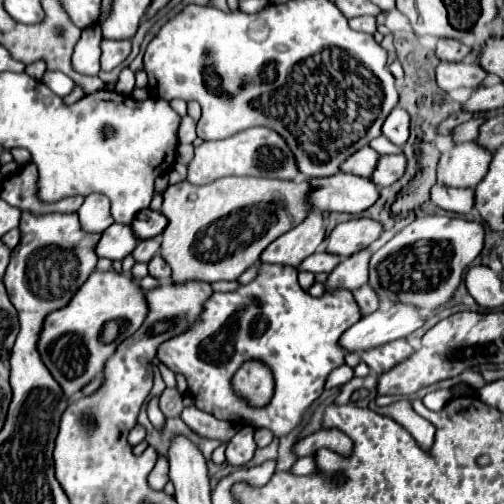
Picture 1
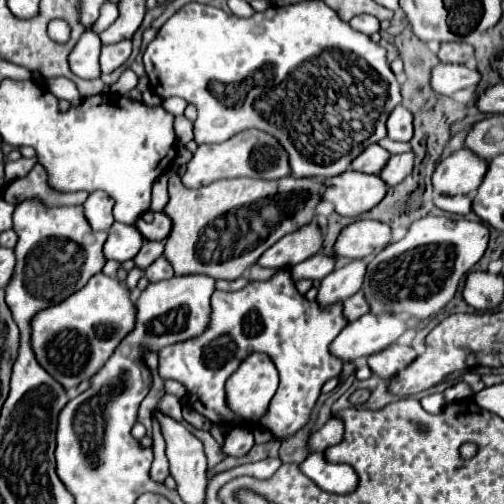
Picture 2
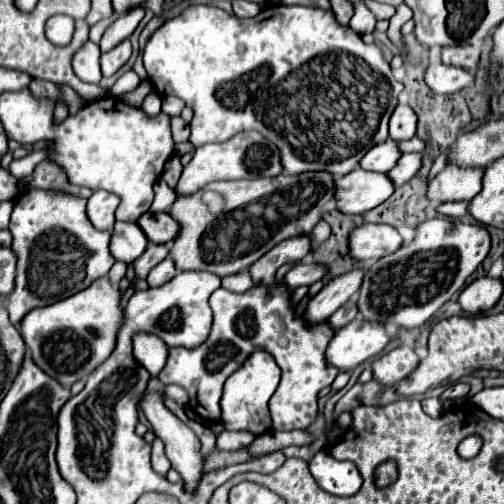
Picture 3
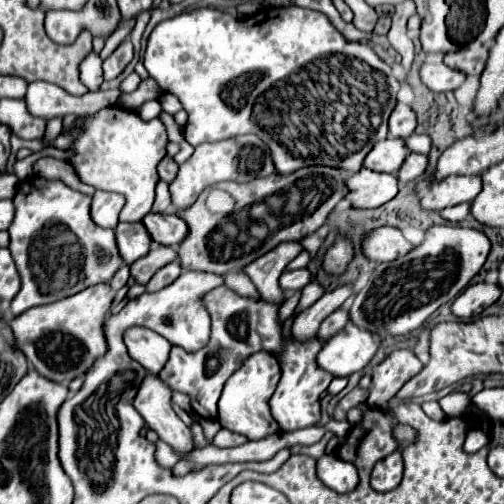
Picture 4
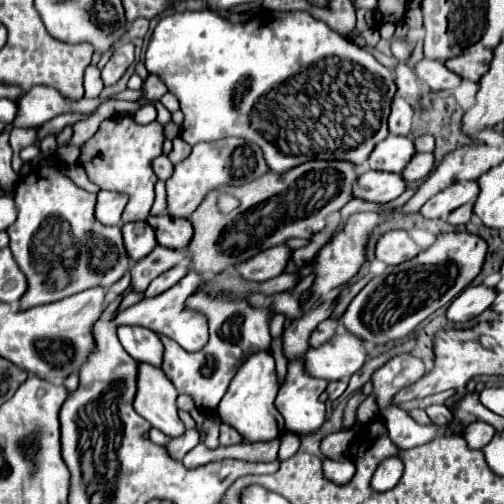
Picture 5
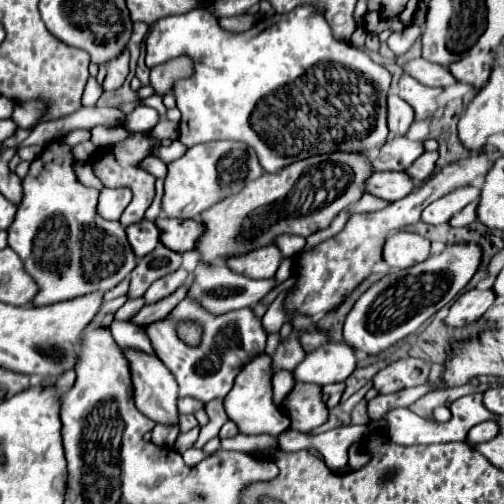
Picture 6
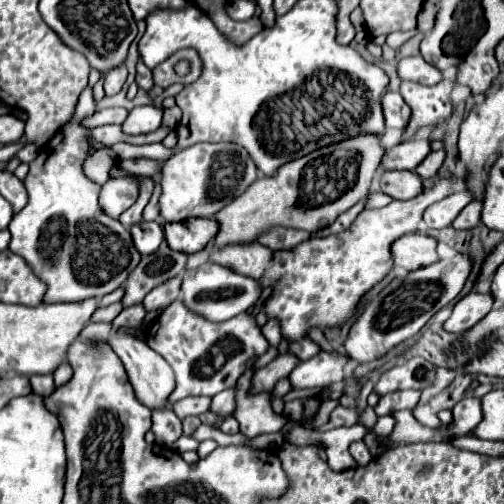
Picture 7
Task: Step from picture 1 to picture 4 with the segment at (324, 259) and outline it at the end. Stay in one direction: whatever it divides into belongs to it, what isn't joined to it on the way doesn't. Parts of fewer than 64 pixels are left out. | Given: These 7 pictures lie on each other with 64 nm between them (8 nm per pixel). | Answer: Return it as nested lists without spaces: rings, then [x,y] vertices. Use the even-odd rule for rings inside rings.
[[[302,268],[302,270],[290,270],[290,272],[284,272],[280,276],[280,288],[282,290],[302,290],[306,284],[310,282],[310,270],[308,268]]]

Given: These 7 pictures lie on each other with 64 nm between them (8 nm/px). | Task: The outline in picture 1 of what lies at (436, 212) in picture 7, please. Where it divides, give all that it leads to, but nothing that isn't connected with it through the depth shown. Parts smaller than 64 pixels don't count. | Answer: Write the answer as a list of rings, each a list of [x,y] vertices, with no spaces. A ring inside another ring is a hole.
[[[476,142],[458,144],[450,152],[440,156],[438,184],[450,186],[450,188],[476,190],[482,176],[488,172],[490,160],[492,160],[492,154],[480,148]]]

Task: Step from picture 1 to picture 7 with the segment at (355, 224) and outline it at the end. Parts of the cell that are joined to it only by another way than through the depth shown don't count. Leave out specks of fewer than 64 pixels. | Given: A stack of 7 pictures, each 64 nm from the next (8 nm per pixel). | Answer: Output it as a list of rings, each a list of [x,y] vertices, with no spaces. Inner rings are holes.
[[[406,234],[392,244],[394,266],[404,272],[414,272],[416,268],[424,268],[434,264],[438,258],[436,252],[438,240],[426,234]]]

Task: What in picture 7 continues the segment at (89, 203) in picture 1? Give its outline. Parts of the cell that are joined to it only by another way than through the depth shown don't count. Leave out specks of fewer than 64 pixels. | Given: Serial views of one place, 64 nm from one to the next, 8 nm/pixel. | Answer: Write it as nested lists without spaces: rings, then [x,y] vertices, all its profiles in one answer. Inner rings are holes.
[[[120,176],[120,178],[108,178],[108,182],[102,186],[100,192],[100,206],[102,210],[118,218],[122,212],[126,212],[140,194],[140,180],[136,176]]]

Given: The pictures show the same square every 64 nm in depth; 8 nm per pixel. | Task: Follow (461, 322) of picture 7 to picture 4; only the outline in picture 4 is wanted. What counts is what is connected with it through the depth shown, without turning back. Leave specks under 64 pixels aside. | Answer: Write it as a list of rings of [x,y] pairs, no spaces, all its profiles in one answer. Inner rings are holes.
[[[486,282],[472,284],[454,300],[452,314],[460,320],[470,320],[482,314],[498,298],[500,298],[500,288],[496,284],[486,284]]]

